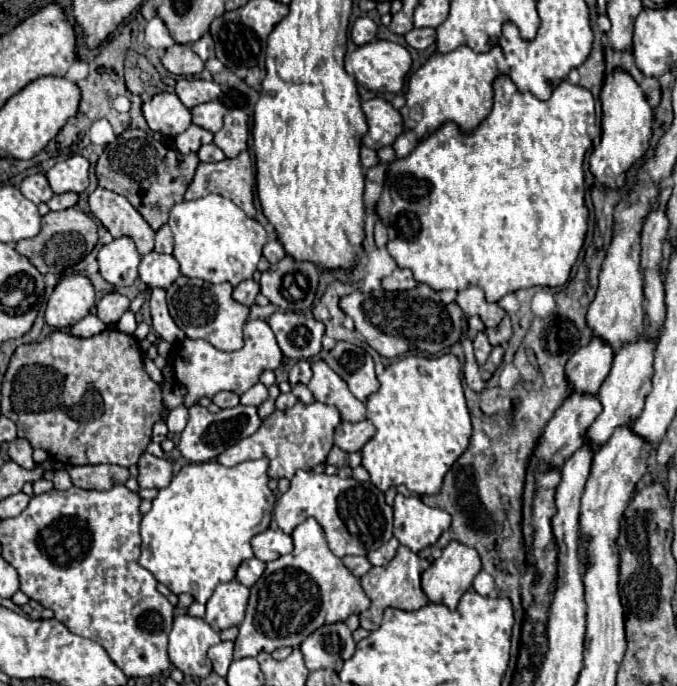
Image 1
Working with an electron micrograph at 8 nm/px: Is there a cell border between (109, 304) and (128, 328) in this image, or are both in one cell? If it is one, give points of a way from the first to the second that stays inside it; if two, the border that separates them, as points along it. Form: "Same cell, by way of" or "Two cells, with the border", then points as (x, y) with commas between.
Two cells, with the border (116, 323), (121, 319), (121, 316), (123, 316), (123, 314), (129, 309)

